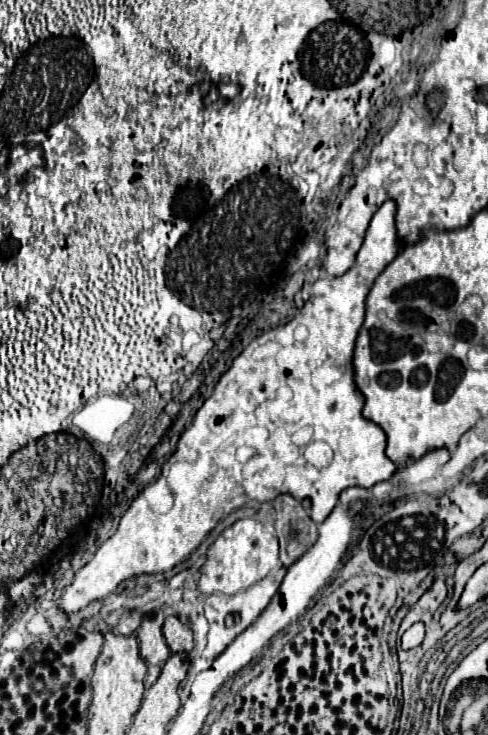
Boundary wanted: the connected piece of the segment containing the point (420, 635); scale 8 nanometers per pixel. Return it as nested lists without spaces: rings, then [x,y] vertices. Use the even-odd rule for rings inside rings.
[[[416,622],[414,626],[410,626],[404,634],[402,634],[402,648],[404,650],[410,650],[410,648],[416,648],[420,646],[424,640],[424,624],[422,622]]]

